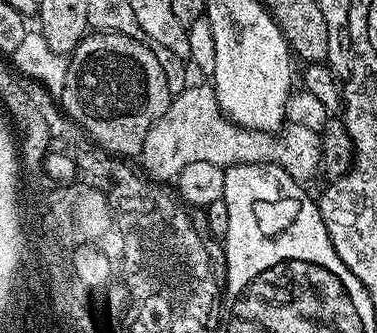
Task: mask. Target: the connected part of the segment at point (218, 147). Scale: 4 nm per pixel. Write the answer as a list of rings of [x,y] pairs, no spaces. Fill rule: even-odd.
[[[189,84],[180,94],[172,97],[167,110],[153,124],[153,128],[149,128],[149,136],[145,136],[143,145],[141,166],[148,178],[167,184],[178,179],[181,168],[200,160],[209,160],[209,164],[224,168],[279,166],[300,184],[313,181],[319,174],[319,168],[324,165],[320,131],[295,123],[288,125],[282,132],[247,130],[223,113],[214,85]]]

